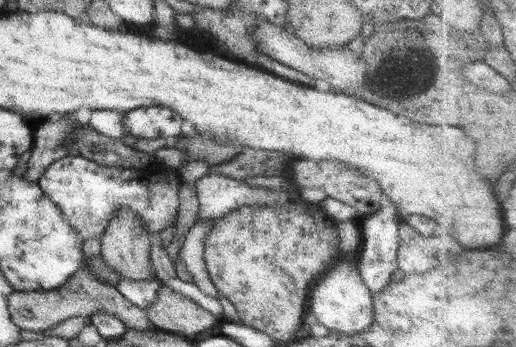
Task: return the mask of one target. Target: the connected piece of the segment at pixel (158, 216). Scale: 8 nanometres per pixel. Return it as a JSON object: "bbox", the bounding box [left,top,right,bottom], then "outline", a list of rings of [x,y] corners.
{"bbox":[37,156,180,240],"outline":[[[66,156],[55,160],[38,177],[37,183],[52,202],[56,203],[66,222],[78,229],[82,240],[101,238],[108,221],[114,217],[114,211],[120,207],[130,207],[139,220],[142,220],[148,232],[162,231],[176,224],[178,202],[178,181],[180,176],[160,182],[160,177],[168,171],[161,164],[140,168],[118,168],[102,166],[82,156]]]}

